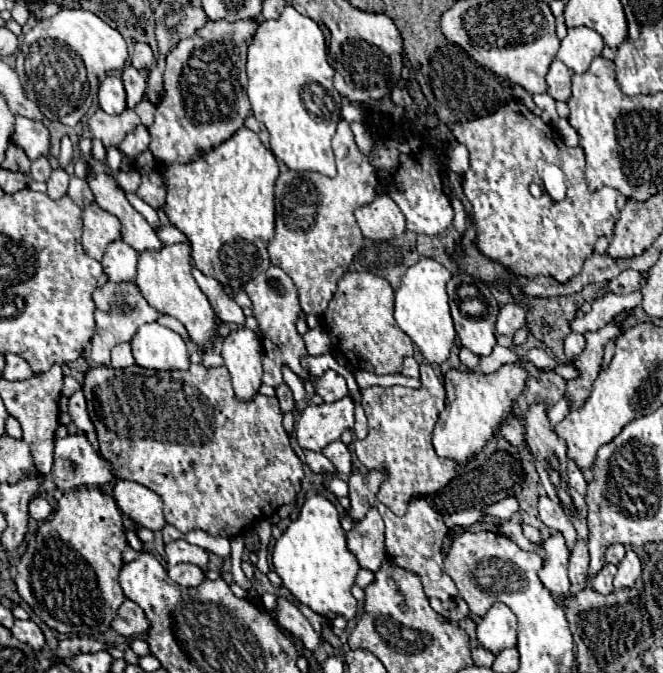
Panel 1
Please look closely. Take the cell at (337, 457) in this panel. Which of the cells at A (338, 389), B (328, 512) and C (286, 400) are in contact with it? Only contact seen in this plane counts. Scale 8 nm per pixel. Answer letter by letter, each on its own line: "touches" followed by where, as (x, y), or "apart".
A: apart
B: apart
C: apart

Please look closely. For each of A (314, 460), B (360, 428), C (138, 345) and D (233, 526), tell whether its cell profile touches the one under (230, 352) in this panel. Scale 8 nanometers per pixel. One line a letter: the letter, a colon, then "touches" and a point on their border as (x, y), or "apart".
A: apart
B: apart
C: apart
D: touches (233, 389)

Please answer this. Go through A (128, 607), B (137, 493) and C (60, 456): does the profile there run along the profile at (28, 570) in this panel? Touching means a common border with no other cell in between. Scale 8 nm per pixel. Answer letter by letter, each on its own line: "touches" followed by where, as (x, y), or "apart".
A: touches (116, 612)
B: touches (118, 506)
C: touches (81, 486)

